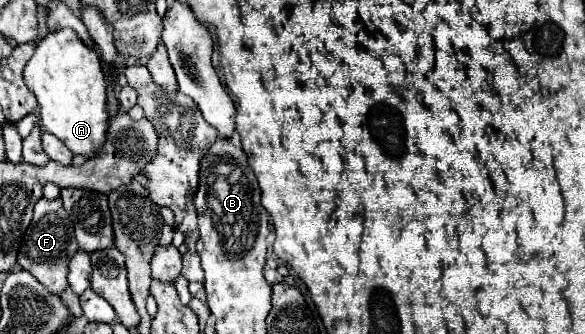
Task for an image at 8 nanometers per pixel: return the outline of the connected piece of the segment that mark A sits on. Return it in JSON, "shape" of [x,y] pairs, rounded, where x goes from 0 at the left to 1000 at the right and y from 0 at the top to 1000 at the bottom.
{"shape":[[[123,87],[85,93],[62,129],[58,165],[41,207],[44,260],[58,278],[68,326],[68,374],[96,404],[120,452],[157,470],[181,404],[181,243],[168,159],[150,147]]]}

